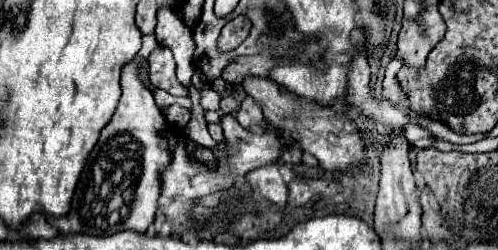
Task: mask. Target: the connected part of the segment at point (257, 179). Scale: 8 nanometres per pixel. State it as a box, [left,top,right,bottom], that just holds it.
[246,165,288,207]

